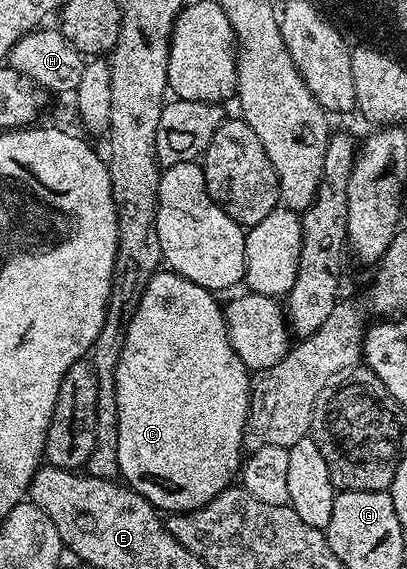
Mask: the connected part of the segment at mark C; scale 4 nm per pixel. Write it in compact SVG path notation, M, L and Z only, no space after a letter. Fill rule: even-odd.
M161 269L150 277L126 329L126 345L118 357L119 478L161 513L193 511L233 486L242 467L244 422L248 416L250 372L234 353L224 309L213 292L194 285L174 270Z

